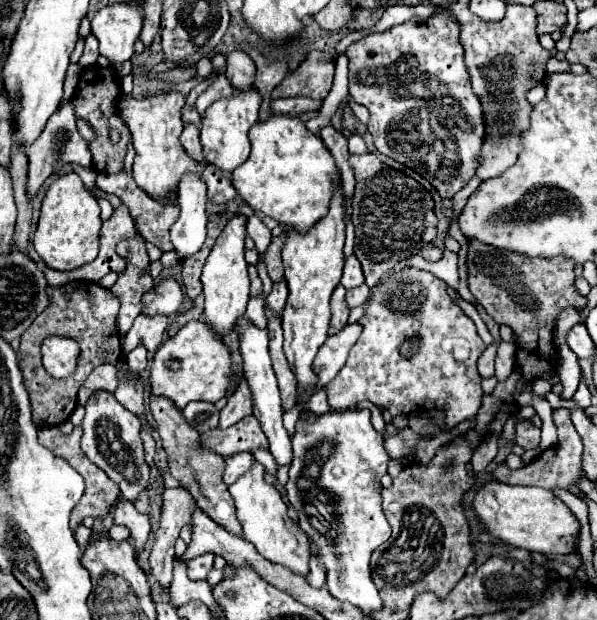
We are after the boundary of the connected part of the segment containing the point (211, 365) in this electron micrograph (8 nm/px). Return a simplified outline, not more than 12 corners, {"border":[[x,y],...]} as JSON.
{"border":[[206,323],[166,339],[148,379],[180,411],[232,387],[230,353]]}

